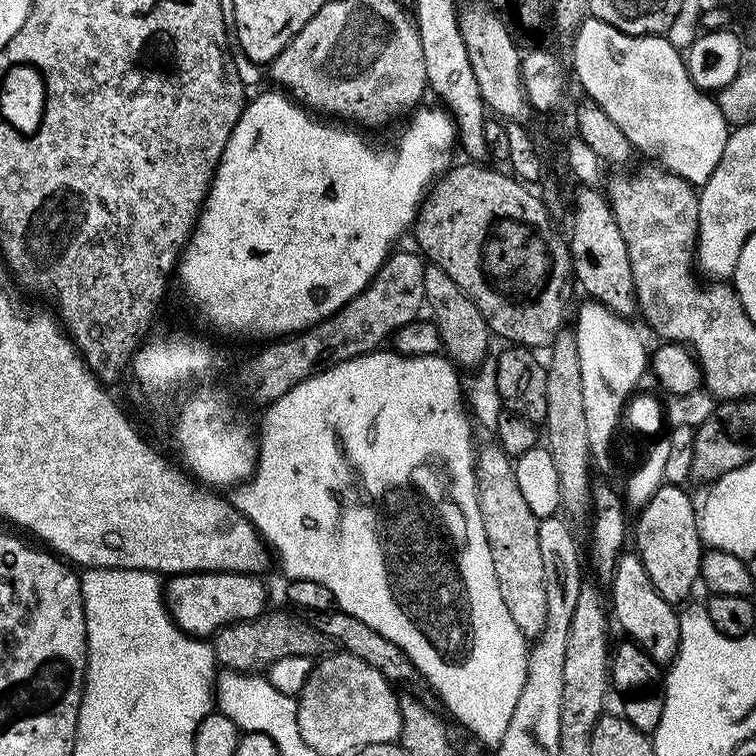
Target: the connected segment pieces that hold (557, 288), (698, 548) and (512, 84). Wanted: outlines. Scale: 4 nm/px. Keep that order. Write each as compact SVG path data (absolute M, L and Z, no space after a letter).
M484 162L463 163L453 163L425 195L420 211L416 213L415 247L431 263L446 270L454 282L458 282L474 306L478 306L493 337L501 336L510 340L506 342L531 350L547 349L566 324L564 295L568 292L568 280L570 284L572 276L572 257L568 254L568 247L552 229L553 217L541 197L535 191L532 193L527 183L507 171L487 168Z
M661 485L637 513L635 549L658 594L673 606L685 603L700 577L704 544L696 506L679 485Z
M491 7L468 8L460 16L462 42L466 42L466 54L470 54L470 66L474 70L474 78L478 78L480 97L489 109L492 108L497 117L508 122L527 121L528 115L533 115L534 109L528 103L524 92L524 79L520 76L521 49L516 49L508 28L496 16Z

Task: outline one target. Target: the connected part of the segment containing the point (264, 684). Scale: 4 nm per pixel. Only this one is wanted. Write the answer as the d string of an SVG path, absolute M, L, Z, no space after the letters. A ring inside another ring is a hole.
M233 668L217 671L214 685L214 704L230 722L240 727L241 733L261 732L297 732L296 700L282 694L282 690L274 690L267 675L255 672L239 672Z

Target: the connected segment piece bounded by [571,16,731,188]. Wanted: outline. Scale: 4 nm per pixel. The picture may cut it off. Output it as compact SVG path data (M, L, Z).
M587 17L578 30L572 56L572 72L586 90L591 103L599 106L623 134L625 141L654 159L665 171L682 177L693 187L702 187L718 166L730 125L717 99L707 96L692 82L682 52L668 40L656 35L628 35L600 19Z

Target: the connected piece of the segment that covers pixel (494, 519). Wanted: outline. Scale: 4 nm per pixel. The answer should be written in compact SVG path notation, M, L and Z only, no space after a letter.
M495 443L476 452L476 493L478 510L482 510L482 526L486 526L490 558L494 558L494 578L498 578L498 590L502 590L502 602L506 602L514 626L522 630L525 638L539 638L546 626L546 577L538 547L540 520L534 510L530 510L526 498L522 498L522 490L518 490L513 461Z

